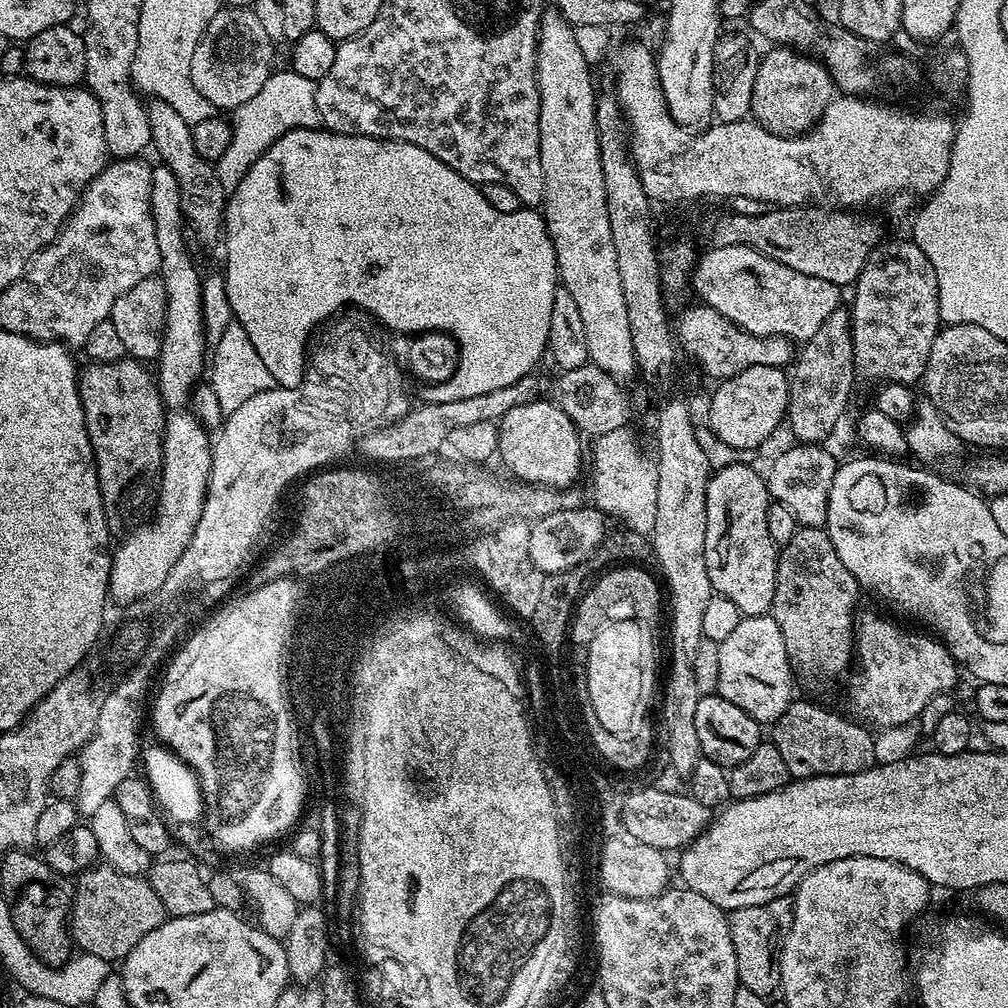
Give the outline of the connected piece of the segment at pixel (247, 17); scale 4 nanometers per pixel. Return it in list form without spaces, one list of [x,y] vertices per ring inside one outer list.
[[[221,7],[202,38],[190,62],[190,78],[198,86],[198,94],[206,98],[213,109],[243,108],[254,94],[263,92],[264,84],[274,71],[272,65],[272,36],[268,28],[252,13],[251,7]]]

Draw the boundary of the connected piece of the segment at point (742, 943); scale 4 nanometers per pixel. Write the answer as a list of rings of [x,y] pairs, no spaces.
[[[776,896],[765,904],[735,909],[728,916],[730,942],[734,942],[734,958],[738,962],[739,987],[754,990],[754,994],[762,994],[765,998],[777,995],[780,987],[780,955],[792,925],[793,907],[793,901],[788,896]]]

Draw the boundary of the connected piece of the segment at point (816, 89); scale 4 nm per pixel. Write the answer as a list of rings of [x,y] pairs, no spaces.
[[[787,46],[769,47],[769,52],[764,52],[759,57],[757,78],[754,79],[753,100],[751,106],[751,119],[761,124],[770,134],[779,136],[802,136],[809,128],[815,125],[821,114],[827,110],[834,99],[834,85],[832,76],[819,60]]]

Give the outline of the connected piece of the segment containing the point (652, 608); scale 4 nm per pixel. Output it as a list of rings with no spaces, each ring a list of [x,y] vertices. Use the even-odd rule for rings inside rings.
[[[612,566],[609,569],[609,572],[598,577],[596,585],[593,588],[591,585],[578,600],[581,605],[580,615],[573,619],[576,623],[576,640],[592,640],[598,629],[619,620],[648,622],[651,621],[651,616],[656,616],[660,612],[661,585],[658,580],[656,585],[656,580],[648,573],[647,567]]]

